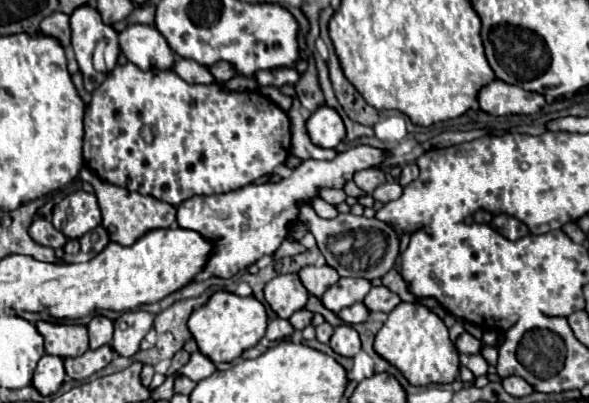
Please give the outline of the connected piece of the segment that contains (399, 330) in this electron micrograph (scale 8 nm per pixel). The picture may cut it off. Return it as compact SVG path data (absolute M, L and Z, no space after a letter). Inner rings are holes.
M401 301L375 335L375 351L395 365L413 385L451 383L459 375L459 355L439 315L419 303Z

